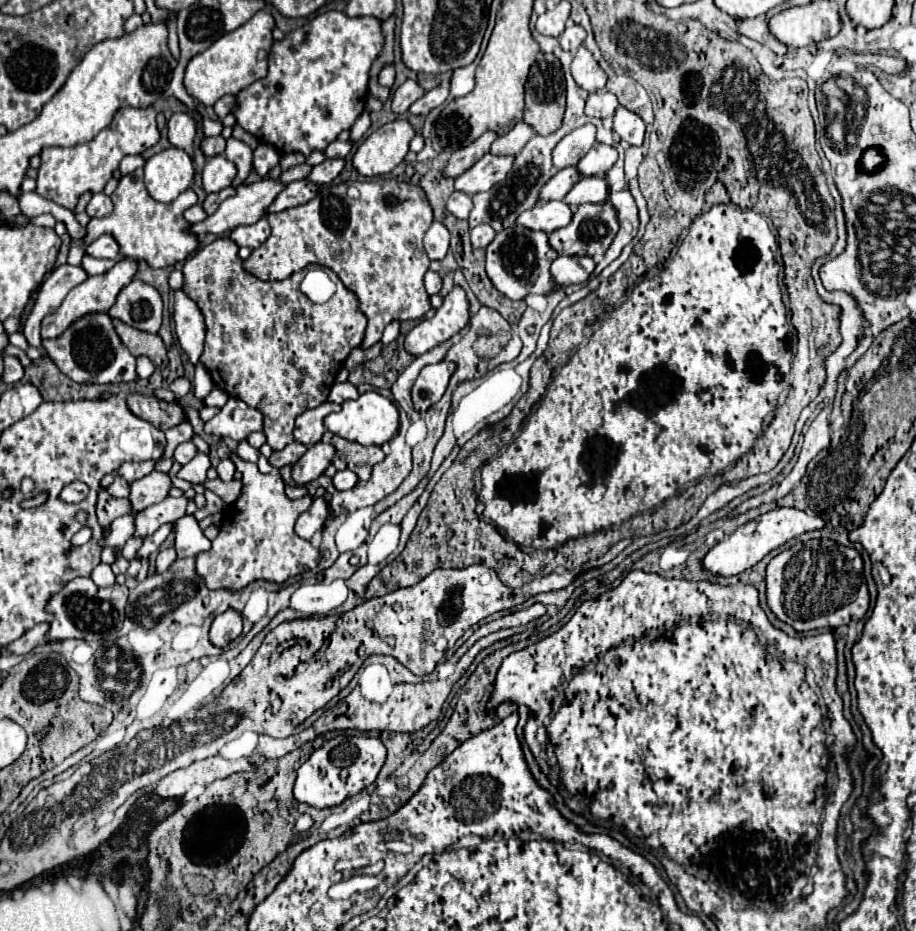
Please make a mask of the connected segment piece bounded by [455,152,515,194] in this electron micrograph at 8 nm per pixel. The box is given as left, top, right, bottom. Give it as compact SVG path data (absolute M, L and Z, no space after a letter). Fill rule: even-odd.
M487 152L477 164L473 164L465 174L455 180L455 190L465 194L487 192L495 184L503 182L513 168L515 156L497 156Z

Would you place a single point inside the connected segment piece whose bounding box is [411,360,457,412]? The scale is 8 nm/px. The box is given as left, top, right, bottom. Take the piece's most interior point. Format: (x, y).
(432, 382)

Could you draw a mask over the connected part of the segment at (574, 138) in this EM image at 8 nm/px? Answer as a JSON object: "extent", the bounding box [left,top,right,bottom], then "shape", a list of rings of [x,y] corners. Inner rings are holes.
{"extent":[553,124,595,170],"shape":[[[585,124],[569,132],[553,150],[553,164],[561,170],[567,166],[575,166],[595,144],[595,126]]]}

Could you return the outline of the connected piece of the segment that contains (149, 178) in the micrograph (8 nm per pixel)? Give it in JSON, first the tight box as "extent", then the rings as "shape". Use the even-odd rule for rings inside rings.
{"extent":[145,148,193,202],"shape":[[[167,148],[151,156],[145,164],[145,188],[157,202],[173,202],[193,186],[193,160],[181,148]]]}

